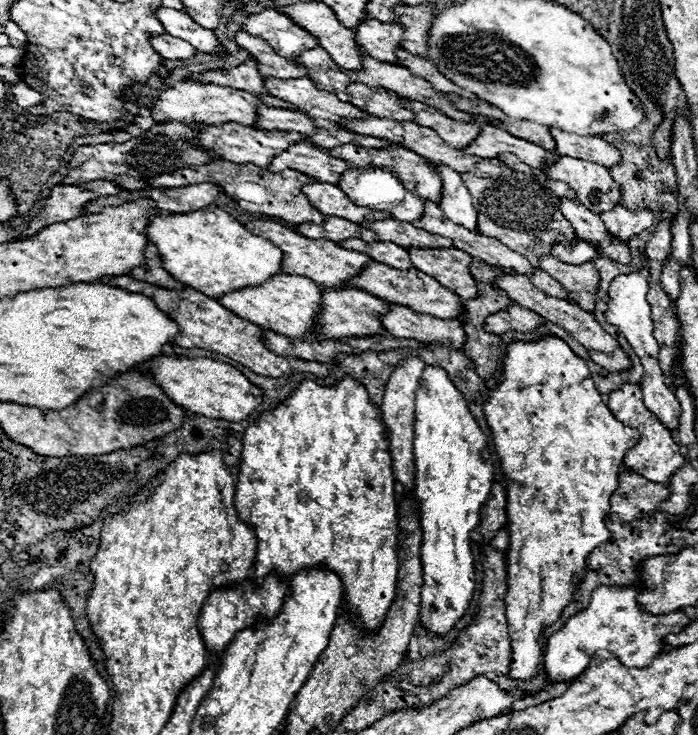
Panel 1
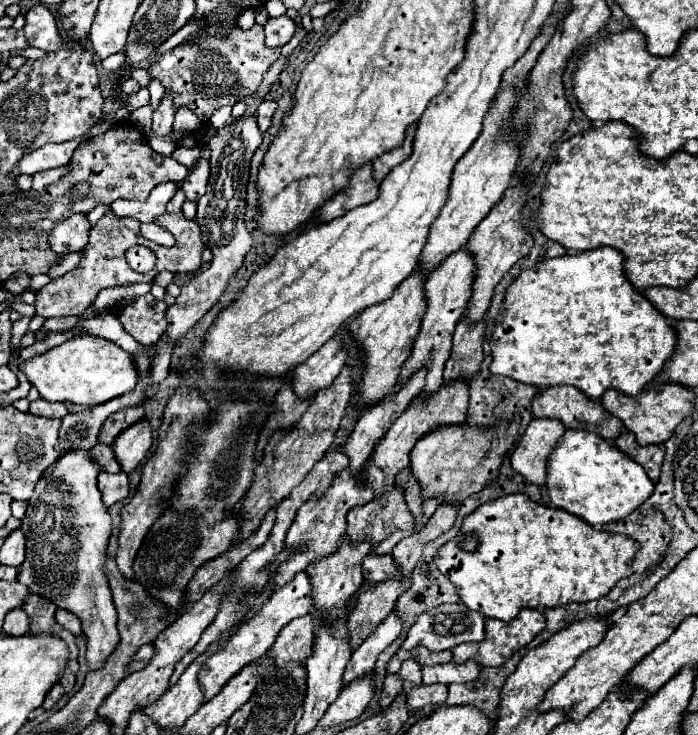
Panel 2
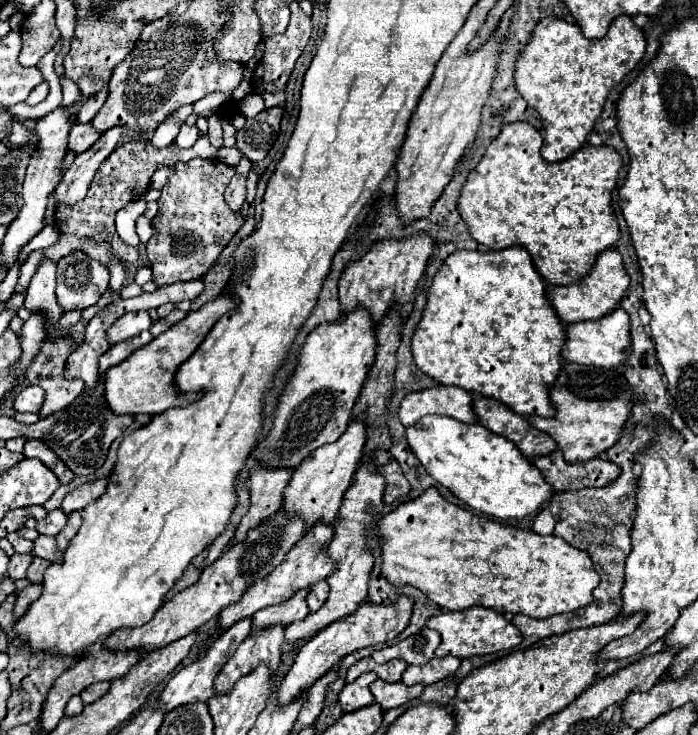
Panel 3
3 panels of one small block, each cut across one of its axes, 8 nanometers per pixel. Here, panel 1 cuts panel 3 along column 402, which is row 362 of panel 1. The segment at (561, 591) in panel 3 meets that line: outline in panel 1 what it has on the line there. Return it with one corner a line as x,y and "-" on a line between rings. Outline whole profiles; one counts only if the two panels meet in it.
550,334
530,342
512,340
508,344
502,380
490,392
490,398
484,404
484,416
492,430
496,454
508,480
510,548
506,552
506,618
512,638
508,676
530,680
538,674
542,662
540,634
548,624
554,624
560,618
564,606
570,602
572,592
578,588
586,572
588,554
598,544
610,540
604,516
610,512
610,496
618,488
624,454
640,440
640,432
614,418
596,390
586,362
576,356
564,340

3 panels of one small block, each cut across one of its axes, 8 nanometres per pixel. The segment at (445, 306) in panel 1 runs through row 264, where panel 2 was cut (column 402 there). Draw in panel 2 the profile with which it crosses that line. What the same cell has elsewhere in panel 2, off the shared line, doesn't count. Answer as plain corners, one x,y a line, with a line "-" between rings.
466,248
450,254
448,260
444,260
434,272
430,272
430,276
424,282
424,296
426,296
428,304
426,304
426,312
422,316
422,328
420,328
416,340
414,340
414,346
412,346
408,360
404,362
404,366
400,370
396,388
404,386
420,368
428,370
424,390
420,392
422,398
428,398
432,392
436,392
442,386
442,372
444,372
446,360
450,358
452,334
454,334
454,328
456,328
460,316
464,314
464,310
468,306
474,272
476,272
476,264
470,258

